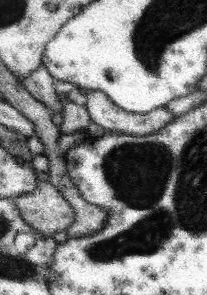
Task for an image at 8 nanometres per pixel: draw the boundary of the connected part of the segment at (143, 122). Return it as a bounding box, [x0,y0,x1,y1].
[84,90,175,136]

